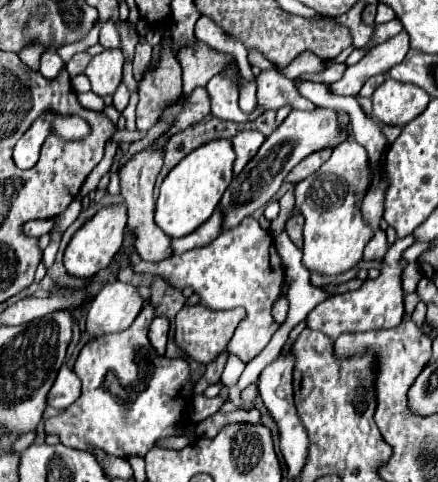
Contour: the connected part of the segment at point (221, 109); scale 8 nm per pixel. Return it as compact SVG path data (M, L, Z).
M215 75L207 83L207 91L211 97L211 113L215 117L241 123L241 121L251 121L263 113L259 107L255 107L251 115L243 115L237 105L237 87L223 75Z

